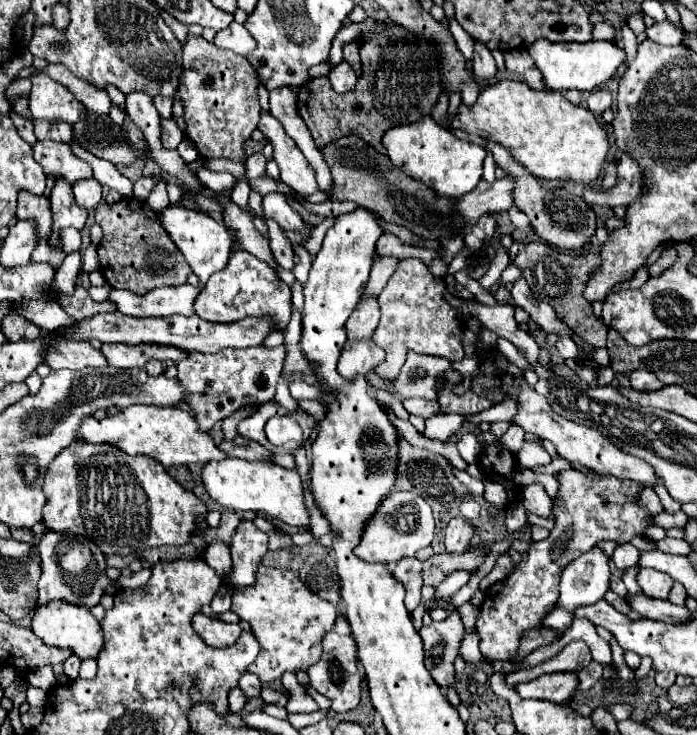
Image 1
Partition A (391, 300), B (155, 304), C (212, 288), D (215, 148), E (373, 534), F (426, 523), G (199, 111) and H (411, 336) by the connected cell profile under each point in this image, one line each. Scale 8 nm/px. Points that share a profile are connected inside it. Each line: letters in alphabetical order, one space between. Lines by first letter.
A H
B
C
D G
E F

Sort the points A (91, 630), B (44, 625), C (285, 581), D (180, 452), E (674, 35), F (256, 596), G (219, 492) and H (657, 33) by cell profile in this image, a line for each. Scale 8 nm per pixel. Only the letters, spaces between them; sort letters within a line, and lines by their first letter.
A B
C F
D
E H
G

